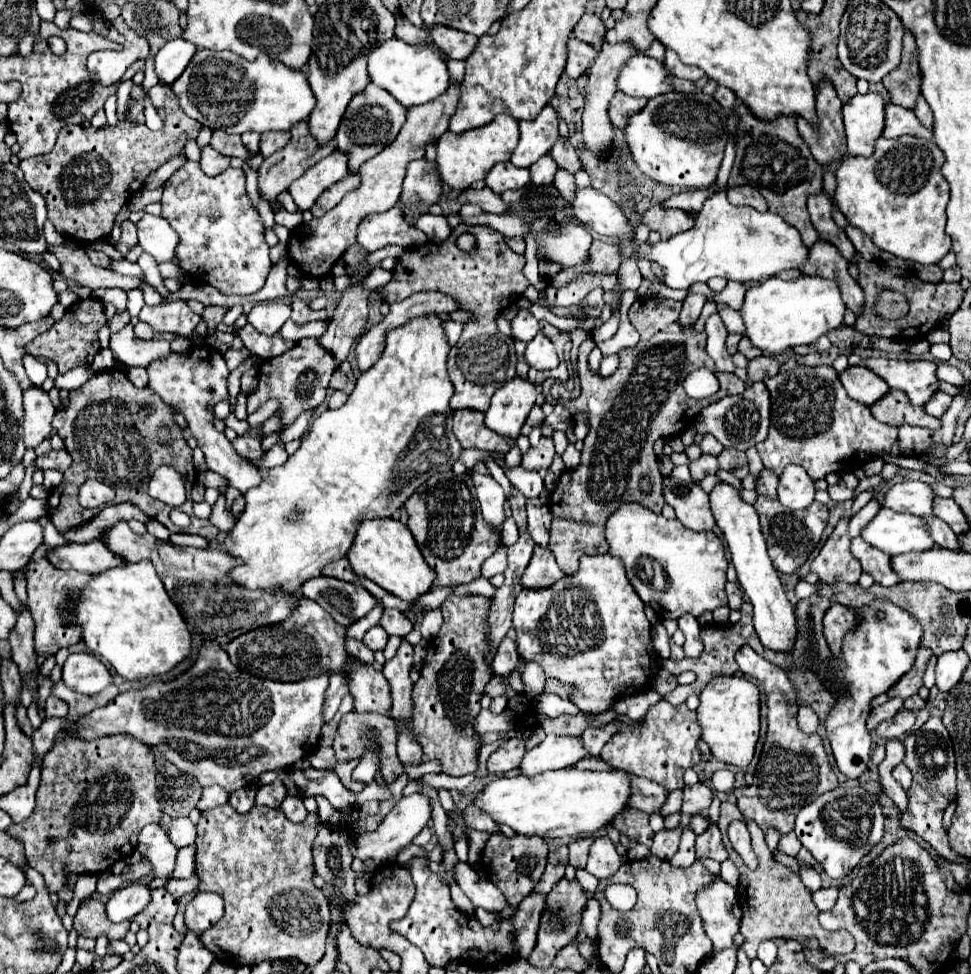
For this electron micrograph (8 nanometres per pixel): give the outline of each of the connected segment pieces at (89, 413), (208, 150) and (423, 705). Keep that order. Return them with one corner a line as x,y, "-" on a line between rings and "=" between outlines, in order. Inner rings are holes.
112,368
108,372
94,374
84,388
70,392
72,404
66,410
58,410
52,426
56,428
58,436
64,440
66,450
72,456
72,466
64,472
64,478
58,488
50,492
48,498
48,516
58,532
68,532
68,528
78,528
90,520
90,510
84,510
78,504
80,486
94,478
100,480
116,490
116,498
112,504
130,502
142,508
150,518
158,520
172,532
172,522
168,518
170,508
148,494
148,482
154,470
162,464
172,464
184,476
190,474
186,480
186,488
194,486
196,468
192,464
192,448
182,436
182,428
174,422
176,410
160,400
150,388
136,388
122,370
-
74,396
82,396
78,406
74,406
-
168,426
174,442
172,446
162,446
158,442
158,430
=
204,146
202,148
202,158
200,158
200,166
208,176
216,176
222,174
228,166
230,166
230,158
222,156
220,152
216,152
212,146
=
448,596
446,602
440,606
444,622
438,636
428,644
428,654
420,672
418,682
412,688
412,702
416,704
416,712
412,712
412,732
416,732
416,740
424,748
424,762
438,760
442,764
442,772
450,776
464,776
476,774
478,770
478,754
476,754
476,730
474,718
480,710
480,698
484,686
488,684
492,670
484,660
488,652
488,630
486,626
486,612
490,606
490,598
484,596

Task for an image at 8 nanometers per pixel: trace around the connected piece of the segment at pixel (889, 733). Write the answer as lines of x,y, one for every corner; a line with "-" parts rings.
902,710
902,712
898,712
892,720
882,722
882,724
876,728
876,734
878,734
880,738
884,738
884,740
900,738
900,736
906,734
912,726
914,726
914,712

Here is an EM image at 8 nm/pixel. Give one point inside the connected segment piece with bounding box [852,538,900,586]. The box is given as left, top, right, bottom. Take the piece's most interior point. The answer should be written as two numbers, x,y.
877,563

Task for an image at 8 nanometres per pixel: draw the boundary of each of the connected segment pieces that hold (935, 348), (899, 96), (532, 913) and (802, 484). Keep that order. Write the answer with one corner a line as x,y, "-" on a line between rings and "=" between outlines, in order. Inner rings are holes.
932,344
930,347
930,353
936,360
940,362
948,362
952,357
952,352
948,344
=
904,34
904,50
902,50
902,62
898,68
894,68
884,80
886,90
890,92
890,102
914,108
916,98
920,96
920,70
918,70
918,54
912,34
=
532,892
524,898
524,902
518,906
518,912
512,918
516,930
516,948
522,958
528,958
536,944
540,912
544,912
544,894
=
788,466
780,474
778,500
782,506
792,510
804,510
814,500
814,482
800,466

